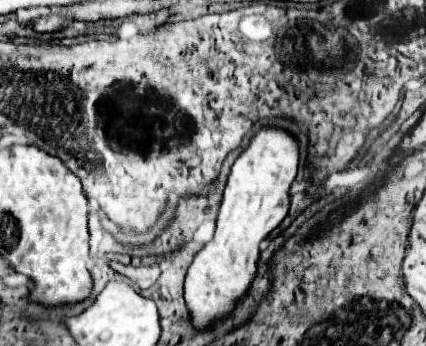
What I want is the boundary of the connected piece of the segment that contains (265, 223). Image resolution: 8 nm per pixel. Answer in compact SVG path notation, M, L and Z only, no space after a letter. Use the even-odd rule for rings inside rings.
M261 127L247 149L235 159L223 191L213 241L193 259L185 277L185 301L199 329L215 325L251 285L259 259L259 243L285 219L289 211L289 187L299 169L299 141L285 129Z

